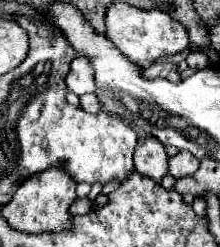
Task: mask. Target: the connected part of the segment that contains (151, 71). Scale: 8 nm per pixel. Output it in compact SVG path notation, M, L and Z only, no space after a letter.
M154 62L152 66L148 66L144 70L144 74L148 78L162 76L162 78L168 78L170 82L180 82L180 70L178 70L176 64L170 64L170 62Z

